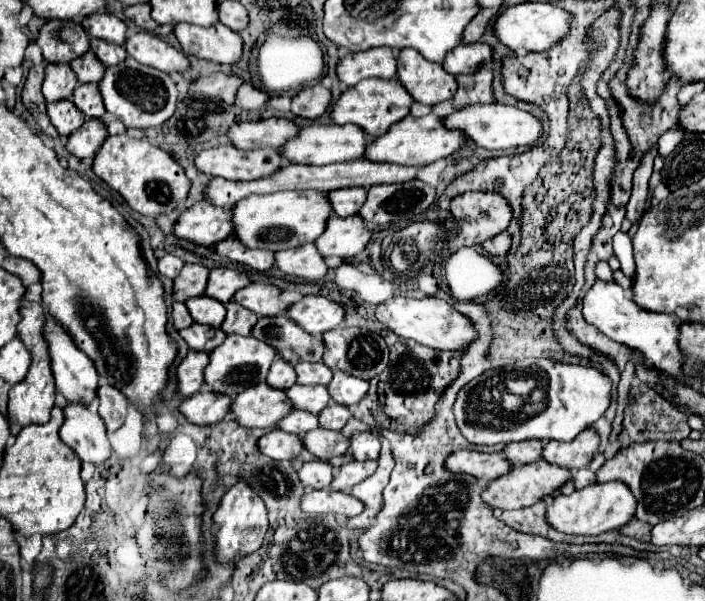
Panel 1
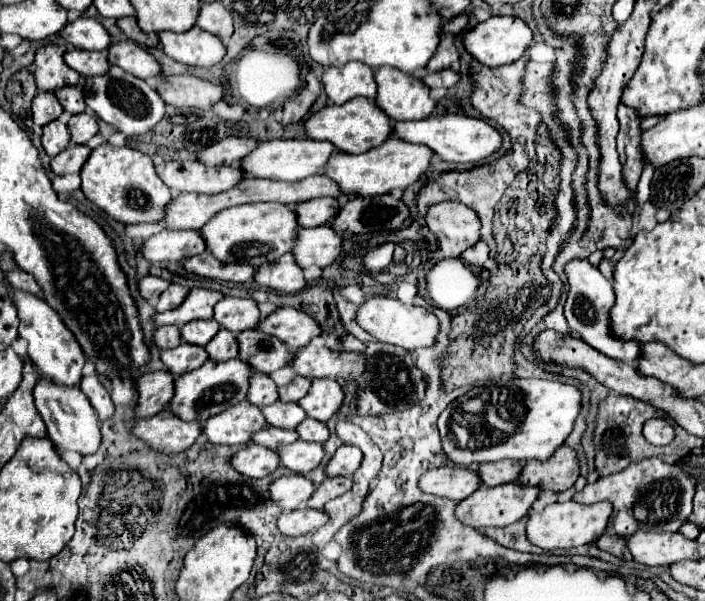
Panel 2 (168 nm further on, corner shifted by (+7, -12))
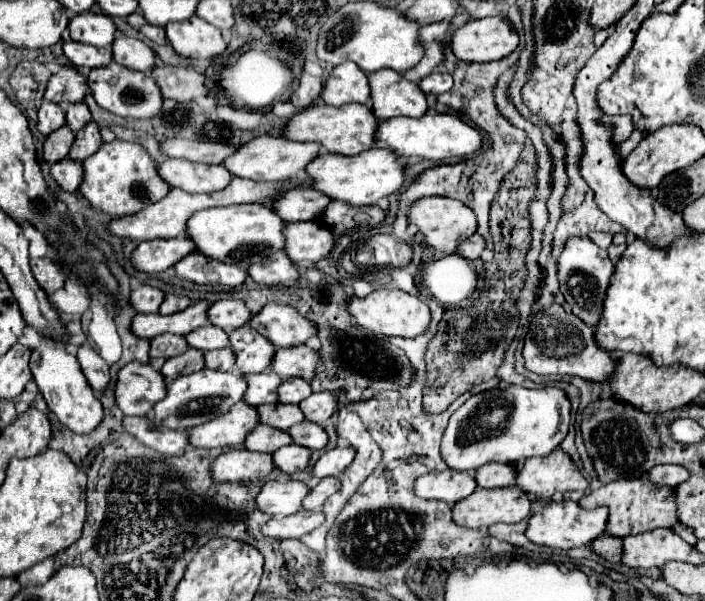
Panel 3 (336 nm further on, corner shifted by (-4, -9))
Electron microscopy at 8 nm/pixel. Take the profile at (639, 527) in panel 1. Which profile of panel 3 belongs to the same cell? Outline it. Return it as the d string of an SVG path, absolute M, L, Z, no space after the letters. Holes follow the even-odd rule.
M601 535L597 537L591 547L601 555L605 557L607 561L613 561L613 563L621 563L623 559L623 539L619 537L611 537L611 535Z

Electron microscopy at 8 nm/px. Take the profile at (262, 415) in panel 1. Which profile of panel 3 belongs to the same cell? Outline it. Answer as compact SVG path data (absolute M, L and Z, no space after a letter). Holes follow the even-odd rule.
M241 403L233 405L229 413L215 417L189 433L193 447L211 449L211 447L239 447L245 443L245 437L259 425L257 407Z

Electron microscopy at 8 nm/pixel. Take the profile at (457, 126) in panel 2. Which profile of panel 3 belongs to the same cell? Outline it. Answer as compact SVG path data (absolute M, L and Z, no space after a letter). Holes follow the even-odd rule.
M425 113L419 119L413 117L395 117L381 123L377 141L387 145L401 157L421 157L431 161L447 161L447 159L469 159L471 155L481 151L481 131L459 115L451 113Z

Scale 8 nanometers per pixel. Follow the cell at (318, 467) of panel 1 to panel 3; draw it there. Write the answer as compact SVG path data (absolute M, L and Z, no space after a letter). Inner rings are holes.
M291 477L267 481L257 495L257 505L263 513L273 517L283 517L297 513L303 507L303 499L309 495L311 487L305 481L297 481Z

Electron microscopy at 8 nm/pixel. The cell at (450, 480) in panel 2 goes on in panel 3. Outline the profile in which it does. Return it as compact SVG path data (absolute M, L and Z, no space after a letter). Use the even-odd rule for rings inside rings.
M431 471L415 481L415 493L423 499L439 499L449 505L469 497L477 489L475 475L469 471Z

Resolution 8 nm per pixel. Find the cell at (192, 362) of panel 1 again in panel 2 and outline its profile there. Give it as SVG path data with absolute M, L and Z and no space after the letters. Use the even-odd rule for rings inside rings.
M168 370L160 372L146 372L138 378L134 378L138 402L134 408L136 418L148 418L160 412L168 406L172 394L174 394L174 378L168 374Z

